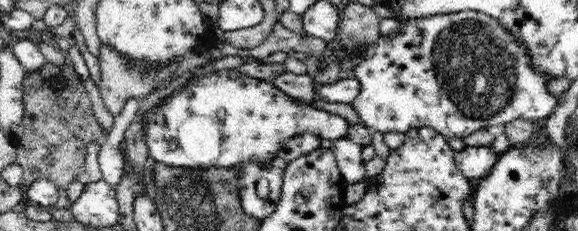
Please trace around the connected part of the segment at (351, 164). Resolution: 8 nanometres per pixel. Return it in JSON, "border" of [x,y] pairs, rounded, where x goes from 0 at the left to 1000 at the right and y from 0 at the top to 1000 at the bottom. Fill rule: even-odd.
{"border":[[[597,593],[576,606],[571,641],[583,697],[588,758],[599,797],[614,797],[633,771],[633,701],[628,693],[626,632]]]}

